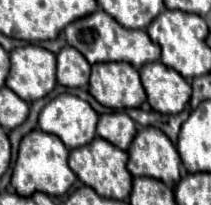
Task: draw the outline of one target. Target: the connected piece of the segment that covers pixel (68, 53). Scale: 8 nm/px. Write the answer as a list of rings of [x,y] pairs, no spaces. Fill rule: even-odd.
[[[66,45],[58,55],[58,83],[64,87],[88,87],[90,63],[84,59],[80,51]]]

